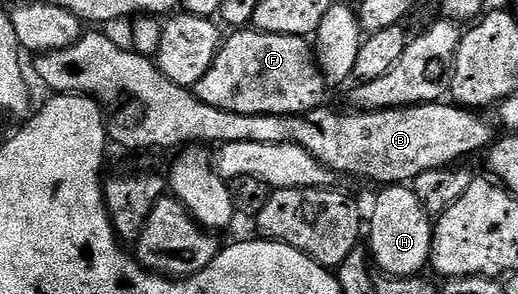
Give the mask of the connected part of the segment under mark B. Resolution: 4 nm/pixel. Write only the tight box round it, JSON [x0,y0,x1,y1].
[34,29,495,185]

